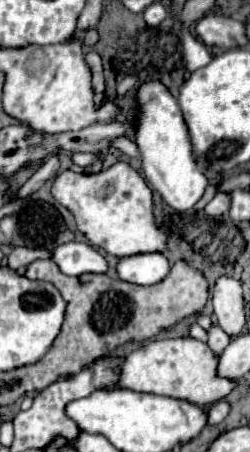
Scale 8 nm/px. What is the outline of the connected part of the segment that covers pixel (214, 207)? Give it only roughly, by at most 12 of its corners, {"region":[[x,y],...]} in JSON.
{"region":[[216,193],[206,205],[210,217],[220,217],[230,209],[230,193]]}

